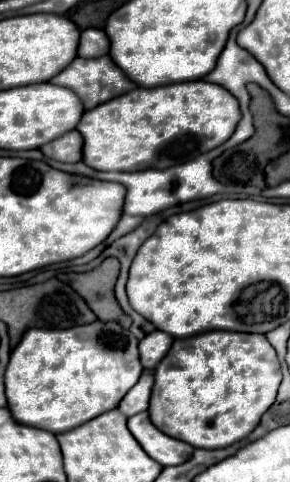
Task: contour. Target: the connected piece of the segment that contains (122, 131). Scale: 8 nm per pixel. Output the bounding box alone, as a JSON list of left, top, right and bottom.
[77,80,239,170]

